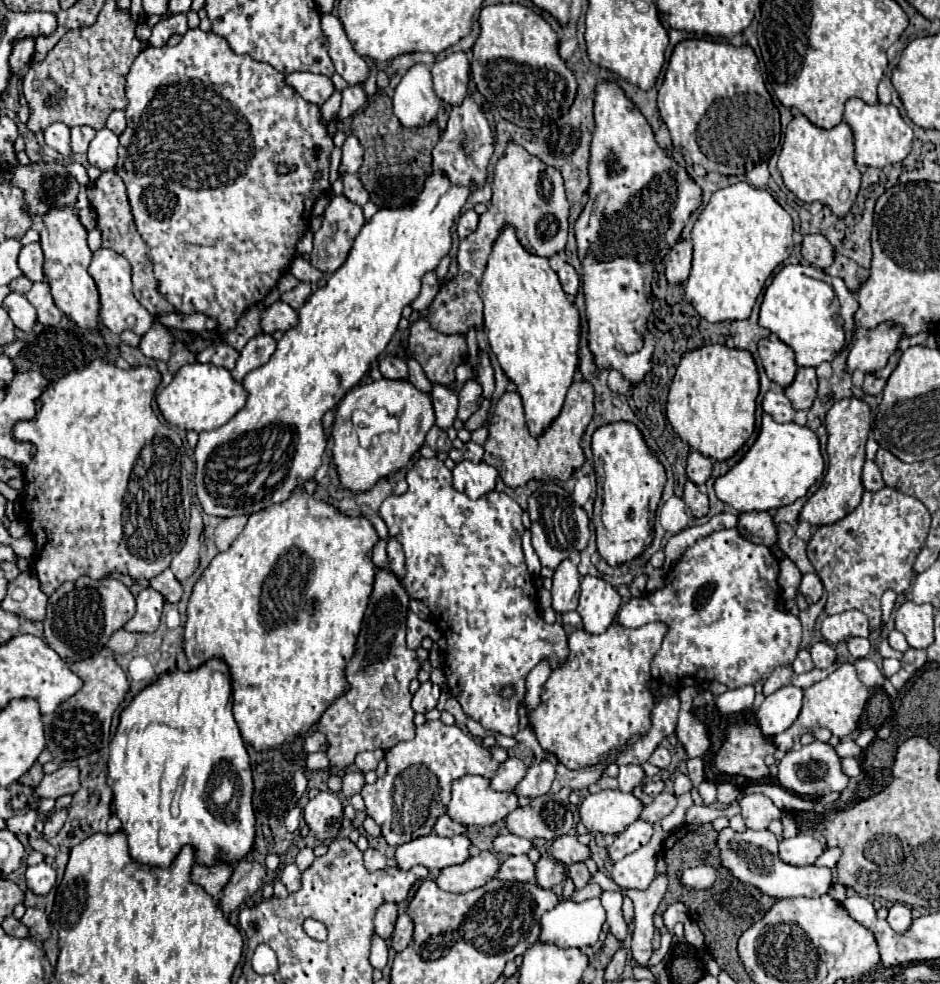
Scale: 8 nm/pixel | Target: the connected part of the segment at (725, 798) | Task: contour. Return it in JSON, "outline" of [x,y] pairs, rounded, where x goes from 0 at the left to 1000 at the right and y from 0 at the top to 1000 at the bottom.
{"outline":[[[770,795],[770,797],[766,797],[764,799],[764,815],[768,815],[768,817],[781,817],[783,813],[785,813],[785,801],[781,801],[779,797],[774,797],[774,795]]]}

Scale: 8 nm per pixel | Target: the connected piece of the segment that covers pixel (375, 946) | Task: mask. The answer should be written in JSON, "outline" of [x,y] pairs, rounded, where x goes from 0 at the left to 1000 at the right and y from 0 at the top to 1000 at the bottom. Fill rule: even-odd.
{"outline":[[[396,949],[396,959],[394,959],[394,980],[398,984],[409,984],[413,978],[413,961],[411,957],[402,951]]]}

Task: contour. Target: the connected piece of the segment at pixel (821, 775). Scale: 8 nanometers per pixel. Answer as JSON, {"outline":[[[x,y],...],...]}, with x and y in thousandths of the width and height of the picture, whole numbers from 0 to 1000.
{"outline":[[[864,754],[851,762],[836,764],[836,768],[828,774],[828,793],[836,803],[864,811],[872,811],[874,807],[883,805],[896,805],[902,799],[902,789],[896,787],[894,780],[894,768],[879,754]]]}

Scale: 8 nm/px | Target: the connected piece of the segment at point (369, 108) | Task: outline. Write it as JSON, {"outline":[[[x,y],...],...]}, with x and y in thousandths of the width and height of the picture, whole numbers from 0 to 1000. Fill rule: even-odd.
{"outline":[[[398,98],[377,116],[374,136],[387,150],[383,183],[394,197],[394,205],[400,207],[400,211],[430,211],[438,207],[460,173],[460,150],[468,138],[464,124],[445,132],[430,130],[417,114],[417,102],[413,98]]]}

